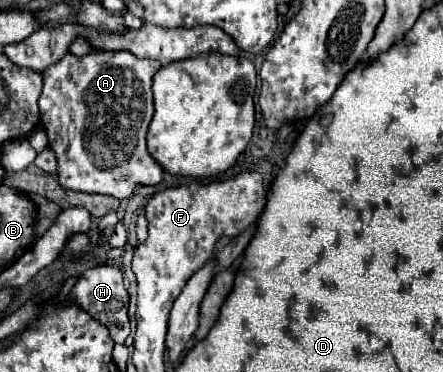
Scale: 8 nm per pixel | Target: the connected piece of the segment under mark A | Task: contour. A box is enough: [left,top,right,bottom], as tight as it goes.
[39,51,165,199]

